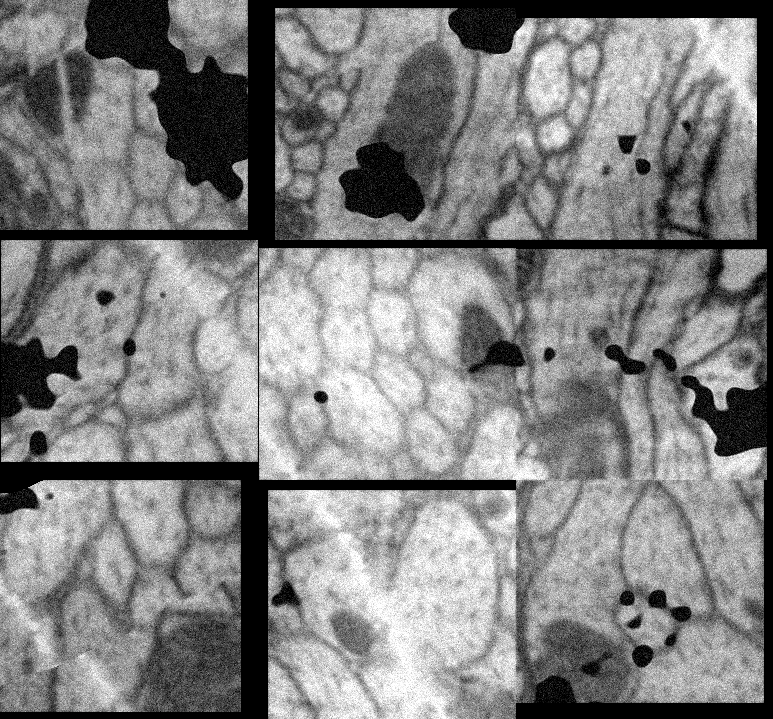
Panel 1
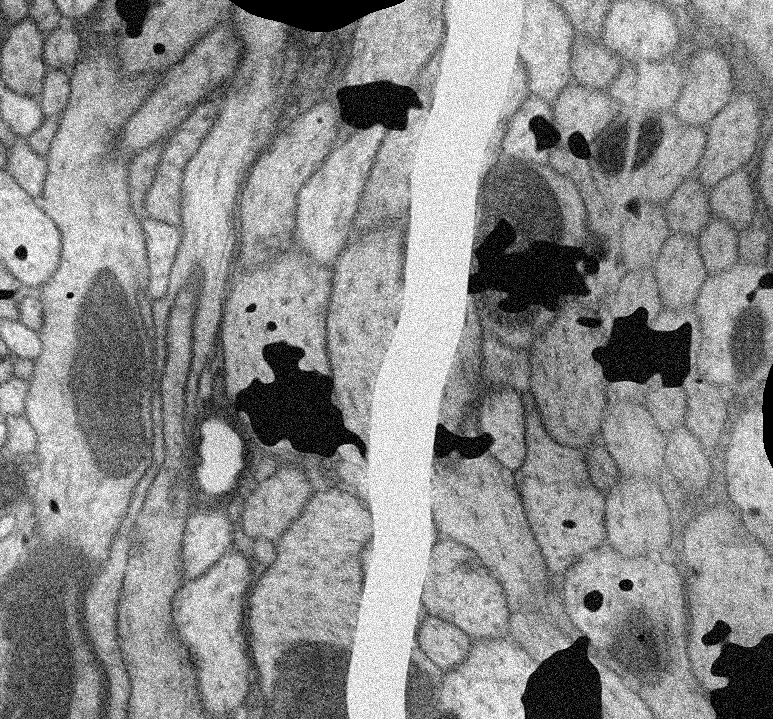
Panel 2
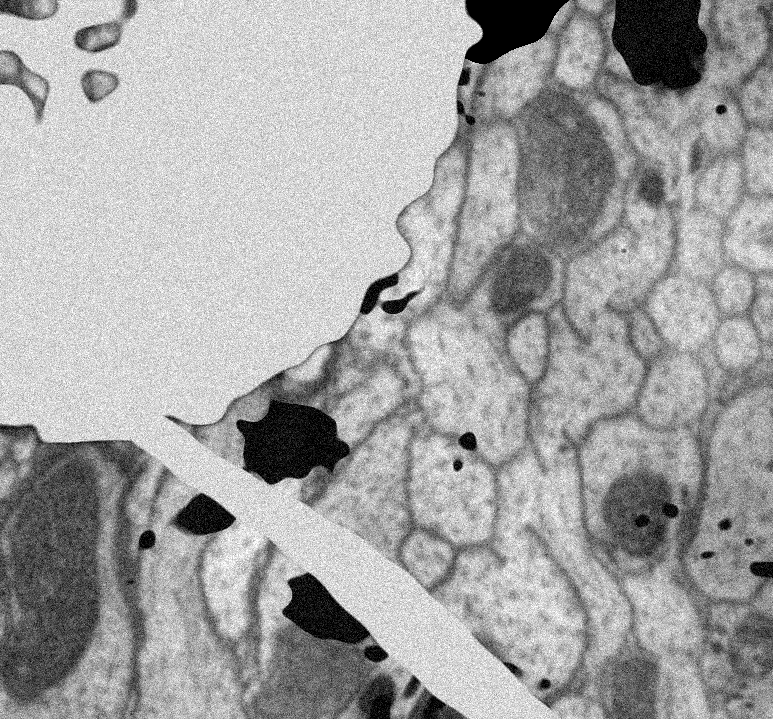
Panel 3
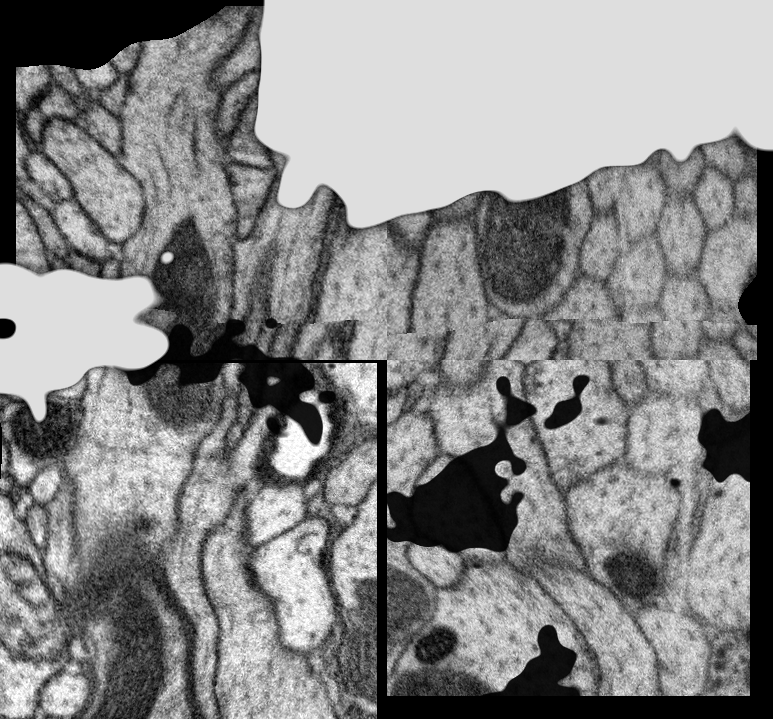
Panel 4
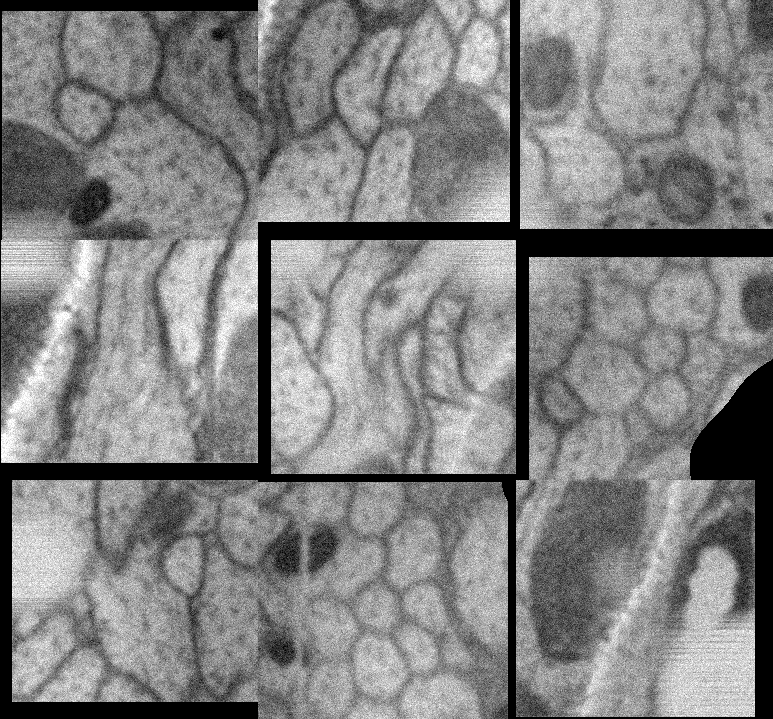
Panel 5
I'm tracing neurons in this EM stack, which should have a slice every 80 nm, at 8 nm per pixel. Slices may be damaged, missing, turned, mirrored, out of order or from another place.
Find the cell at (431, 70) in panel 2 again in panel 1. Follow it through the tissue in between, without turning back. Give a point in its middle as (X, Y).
(115, 567)

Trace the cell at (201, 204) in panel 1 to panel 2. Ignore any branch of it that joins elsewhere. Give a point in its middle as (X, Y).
(721, 245)

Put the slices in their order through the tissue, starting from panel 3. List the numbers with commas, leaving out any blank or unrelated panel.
3, 5, 2, 4, 1

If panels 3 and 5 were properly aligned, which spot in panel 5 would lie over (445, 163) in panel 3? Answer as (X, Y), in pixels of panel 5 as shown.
(352, 144)

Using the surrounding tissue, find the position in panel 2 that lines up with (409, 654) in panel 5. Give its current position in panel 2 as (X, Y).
(712, 243)

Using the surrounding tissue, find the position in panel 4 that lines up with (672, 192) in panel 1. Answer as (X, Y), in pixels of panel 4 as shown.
(238, 134)

